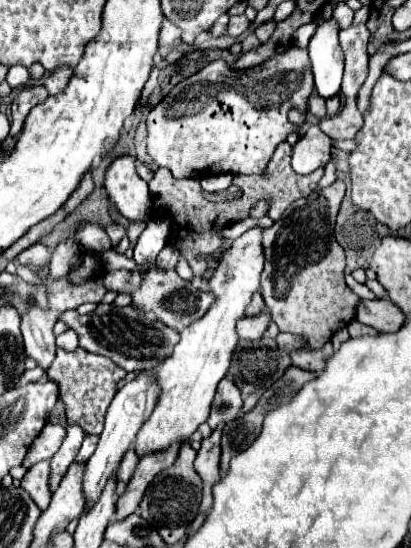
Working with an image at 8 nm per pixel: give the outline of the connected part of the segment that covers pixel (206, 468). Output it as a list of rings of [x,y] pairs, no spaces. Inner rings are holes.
[[[221,426],[209,438],[201,442],[201,450],[195,458],[195,472],[203,480],[203,500],[199,506],[201,514],[207,514],[211,508],[211,486],[219,480],[219,454],[221,454]]]

